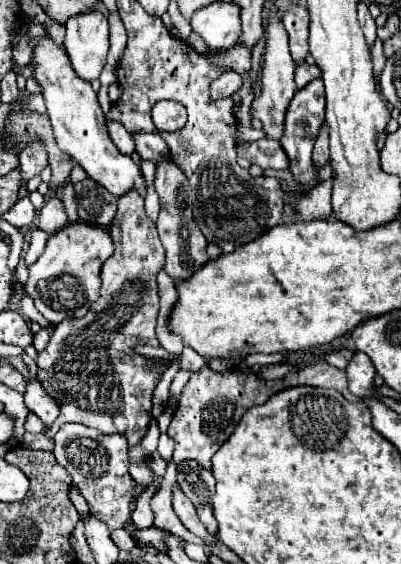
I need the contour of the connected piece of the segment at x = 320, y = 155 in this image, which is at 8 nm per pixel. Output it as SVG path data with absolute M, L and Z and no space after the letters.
M322 126L322 128L320 128L320 134L318 134L318 140L316 140L316 144L314 144L314 154L312 154L316 166L324 166L324 164L328 162L328 152L330 152L330 150L328 150L328 140L330 140L328 126Z

